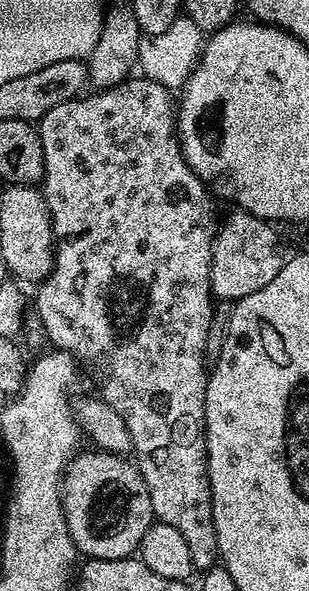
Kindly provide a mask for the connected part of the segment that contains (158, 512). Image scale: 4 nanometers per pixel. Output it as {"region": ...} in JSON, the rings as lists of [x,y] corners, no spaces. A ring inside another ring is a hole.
{"region":[[[133,76],[128,81],[118,84],[112,90],[101,90],[87,96],[79,98],[71,98],[66,104],[58,104],[58,108],[50,108],[50,112],[46,112],[46,116],[42,116],[38,123],[40,131],[40,139],[42,140],[42,152],[44,153],[44,180],[42,183],[42,193],[48,211],[52,217],[52,236],[54,239],[54,249],[56,258],[52,262],[52,271],[48,274],[43,282],[35,287],[36,290],[36,313],[43,337],[47,339],[53,347],[59,348],[65,354],[71,354],[76,359],[81,367],[88,369],[90,377],[96,381],[96,386],[100,389],[99,397],[106,404],[110,404],[110,408],[114,408],[114,412],[118,412],[118,416],[122,416],[122,424],[126,424],[126,432],[130,432],[130,440],[132,441],[131,453],[136,454],[134,457],[135,465],[140,472],[140,478],[146,484],[146,488],[150,492],[150,504],[152,505],[152,513],[157,519],[166,524],[170,524],[170,528],[178,528],[178,532],[182,532],[182,536],[186,540],[186,544],[190,547],[190,560],[193,567],[197,571],[203,572],[211,570],[217,565],[220,553],[218,552],[218,536],[214,532],[214,512],[212,511],[212,493],[210,492],[210,476],[208,475],[208,449],[206,448],[206,436],[204,435],[204,405],[206,404],[206,388],[208,387],[209,367],[204,361],[204,349],[206,348],[206,332],[210,332],[210,320],[212,319],[212,307],[214,305],[214,295],[212,292],[212,281],[210,280],[210,268],[212,267],[212,244],[216,240],[216,232],[218,229],[218,218],[212,215],[212,202],[214,203],[213,195],[210,193],[204,182],[192,169],[190,164],[186,164],[184,153],[180,150],[180,139],[176,132],[176,110],[174,109],[174,98],[170,95],[169,87],[158,84],[154,80],[143,76]]]}

